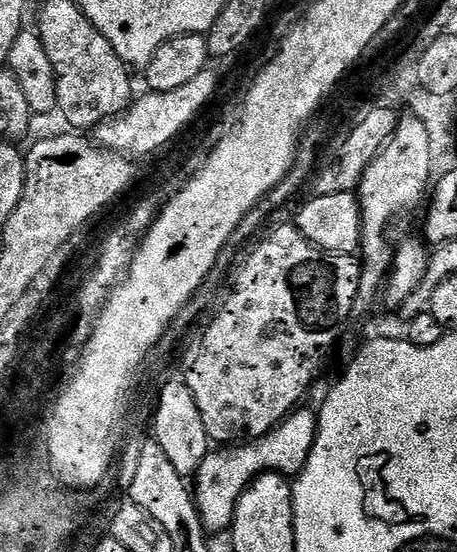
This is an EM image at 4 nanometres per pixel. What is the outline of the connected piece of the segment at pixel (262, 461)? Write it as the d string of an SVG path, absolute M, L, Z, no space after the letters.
M303 410L292 411L280 426L259 439L208 450L193 476L195 507L199 510L199 516L203 518L204 528L208 532L226 532L230 528L235 522L237 501L243 496L247 486L260 475L278 473L284 477L295 477L303 470L319 428L318 414L314 410Z

